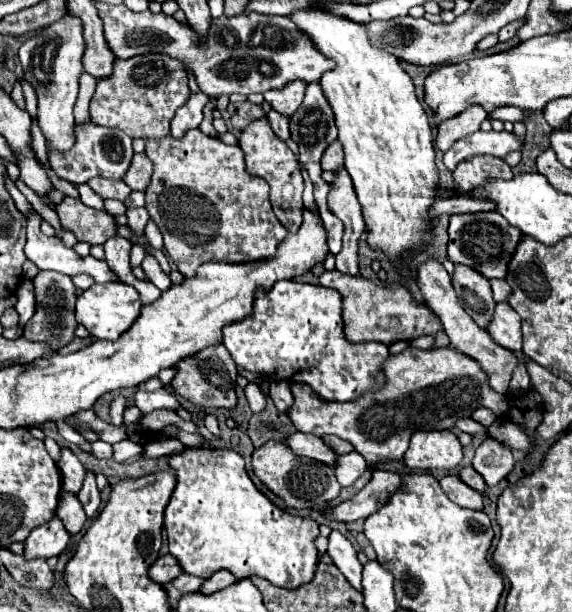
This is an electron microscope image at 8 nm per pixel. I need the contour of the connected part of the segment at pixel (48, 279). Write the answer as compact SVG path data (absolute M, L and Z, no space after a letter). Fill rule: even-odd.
M38 272L38 276L34 278L36 284L36 298L38 298L38 306L36 306L36 314L28 320L28 324L24 326L24 336L32 342L46 342L52 348L60 350L62 346L66 346L72 338L74 338L74 330L78 326L76 318L74 318L74 304L76 304L76 288L70 280L70 276L62 276L60 272Z

